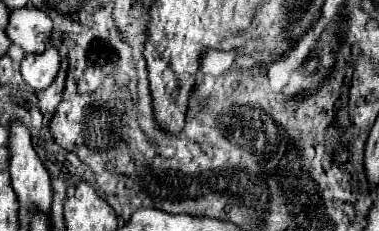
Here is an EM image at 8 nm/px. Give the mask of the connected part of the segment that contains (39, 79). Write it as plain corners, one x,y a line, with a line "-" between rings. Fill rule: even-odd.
53,45
47,47
39,55
27,55
21,61
23,81
27,85
31,85
33,89
47,89
59,71
59,63
61,63
61,59

